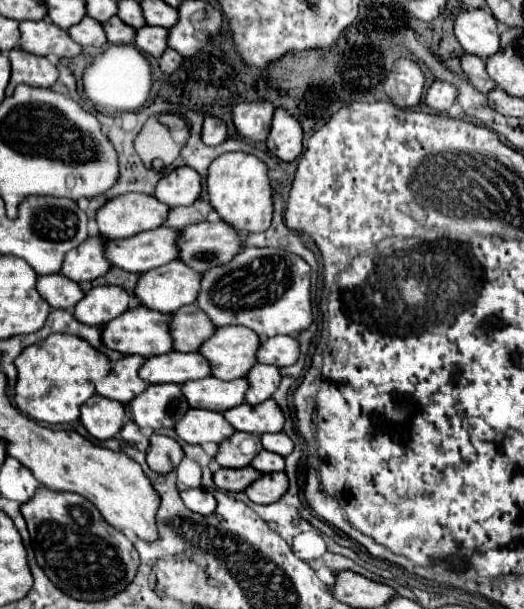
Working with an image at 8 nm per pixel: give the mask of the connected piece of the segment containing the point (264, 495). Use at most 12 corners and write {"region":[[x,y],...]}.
{"region":[[283,471],[261,475],[245,489],[253,503],[275,503],[287,491]]}

